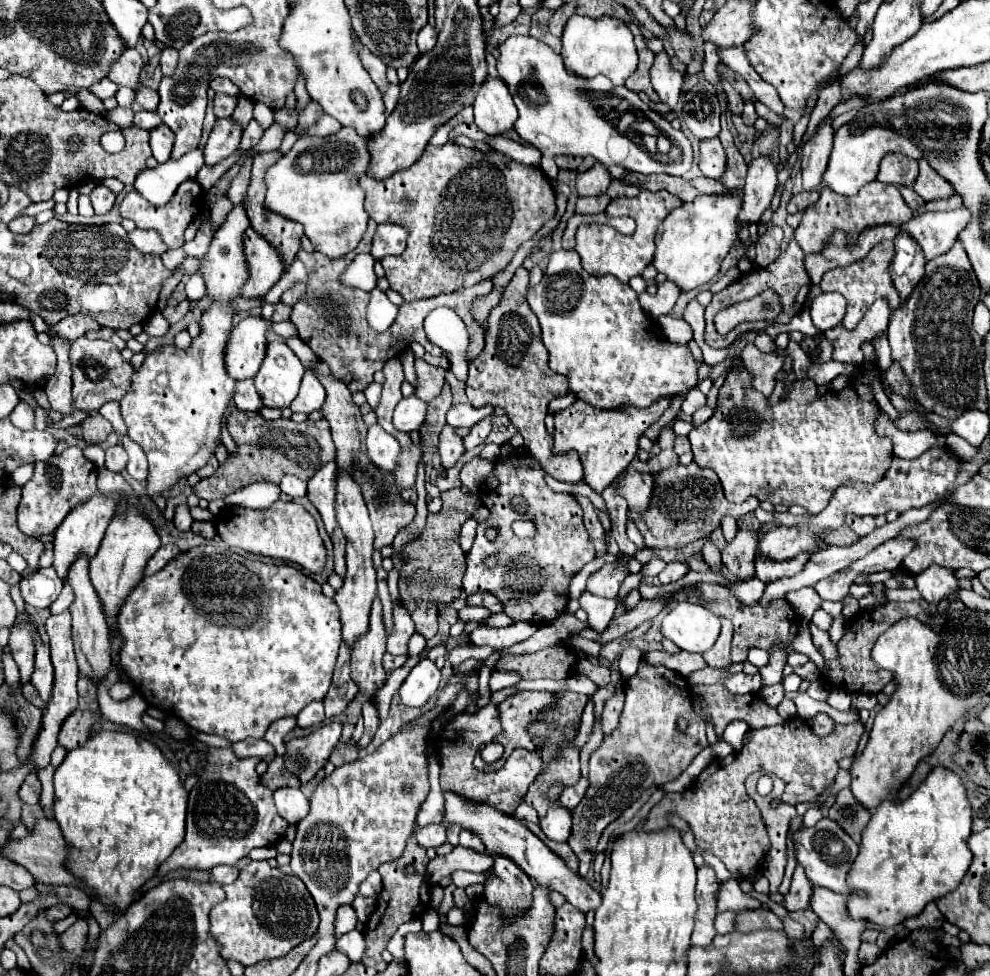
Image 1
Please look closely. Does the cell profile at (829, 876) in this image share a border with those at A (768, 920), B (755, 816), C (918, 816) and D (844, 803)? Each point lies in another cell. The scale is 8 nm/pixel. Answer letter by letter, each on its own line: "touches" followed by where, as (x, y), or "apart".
A: apart
B: apart
C: touches (849, 871)
D: touches (843, 830)

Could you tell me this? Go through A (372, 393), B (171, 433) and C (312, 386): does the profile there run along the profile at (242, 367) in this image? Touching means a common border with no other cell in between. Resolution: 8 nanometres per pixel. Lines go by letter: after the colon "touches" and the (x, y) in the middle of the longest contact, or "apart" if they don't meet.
A: apart
B: touches (224, 356)
C: apart

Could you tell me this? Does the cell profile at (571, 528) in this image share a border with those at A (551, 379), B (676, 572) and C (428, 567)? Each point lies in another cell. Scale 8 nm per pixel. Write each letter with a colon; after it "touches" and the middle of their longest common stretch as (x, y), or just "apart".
A: touches (535, 459)
B: apart
C: touches (464, 573)

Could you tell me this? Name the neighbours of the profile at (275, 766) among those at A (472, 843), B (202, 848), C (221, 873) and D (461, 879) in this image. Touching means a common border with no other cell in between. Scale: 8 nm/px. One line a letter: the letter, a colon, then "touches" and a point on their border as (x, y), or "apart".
A: apart
B: touches (264, 784)
C: apart
D: apart

